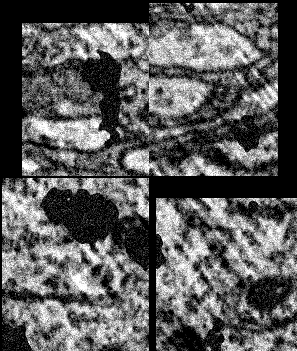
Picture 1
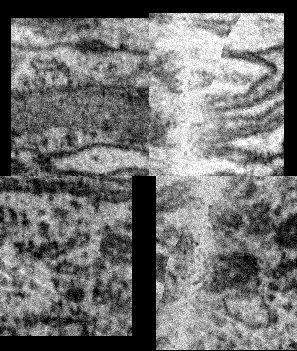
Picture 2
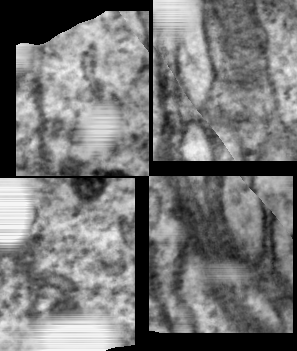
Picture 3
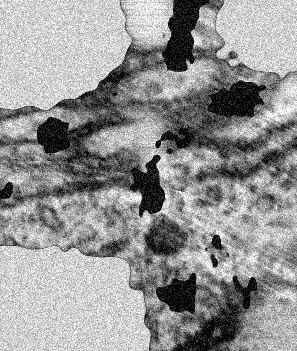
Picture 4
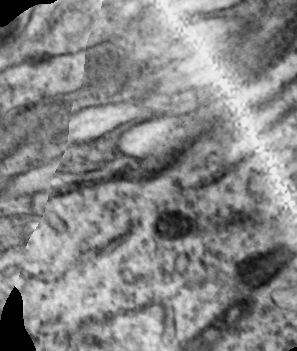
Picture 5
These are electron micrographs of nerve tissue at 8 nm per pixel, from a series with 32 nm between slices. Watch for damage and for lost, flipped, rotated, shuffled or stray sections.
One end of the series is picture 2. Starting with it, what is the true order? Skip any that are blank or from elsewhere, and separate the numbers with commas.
2, 5, 4, 3, 1

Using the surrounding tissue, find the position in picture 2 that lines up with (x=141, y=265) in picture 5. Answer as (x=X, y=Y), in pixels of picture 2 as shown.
(x=75, y=278)

